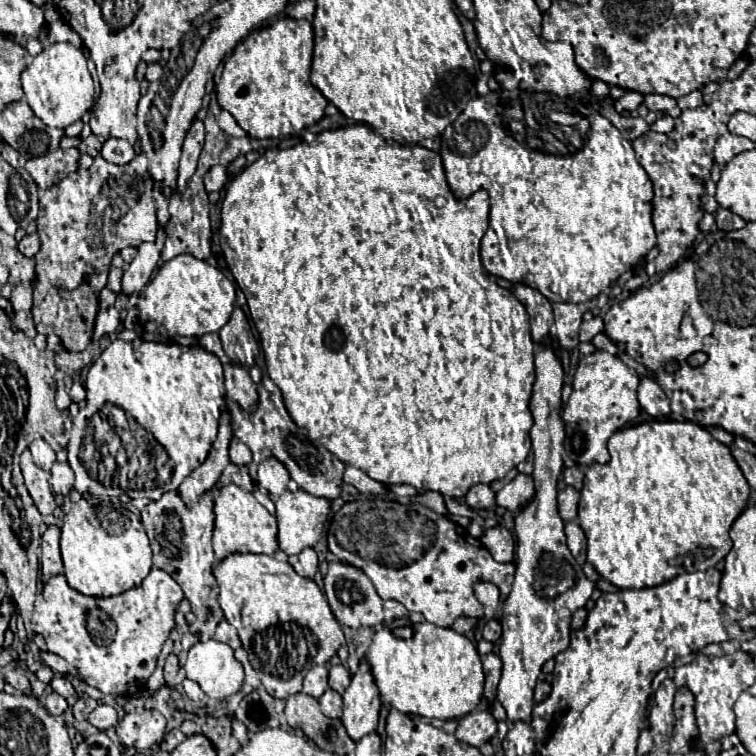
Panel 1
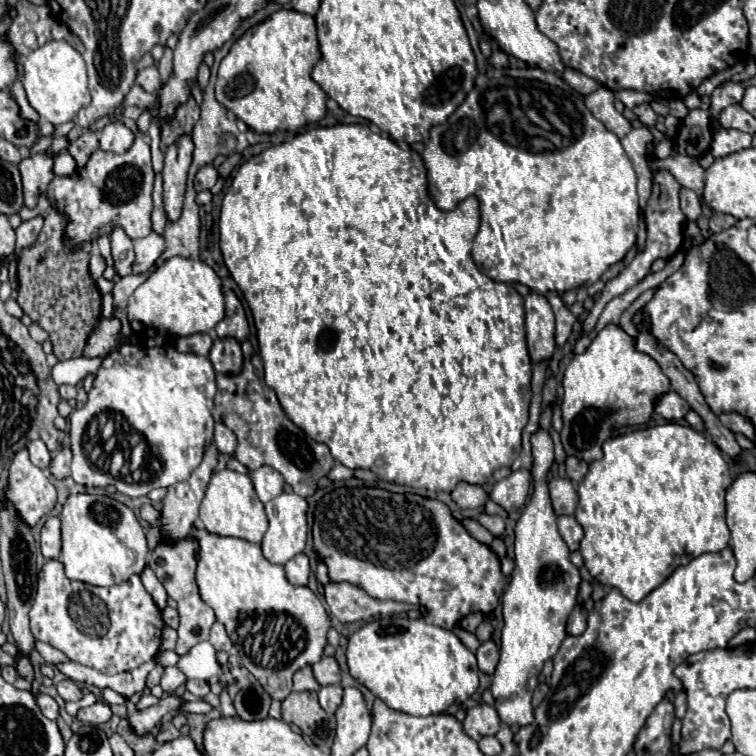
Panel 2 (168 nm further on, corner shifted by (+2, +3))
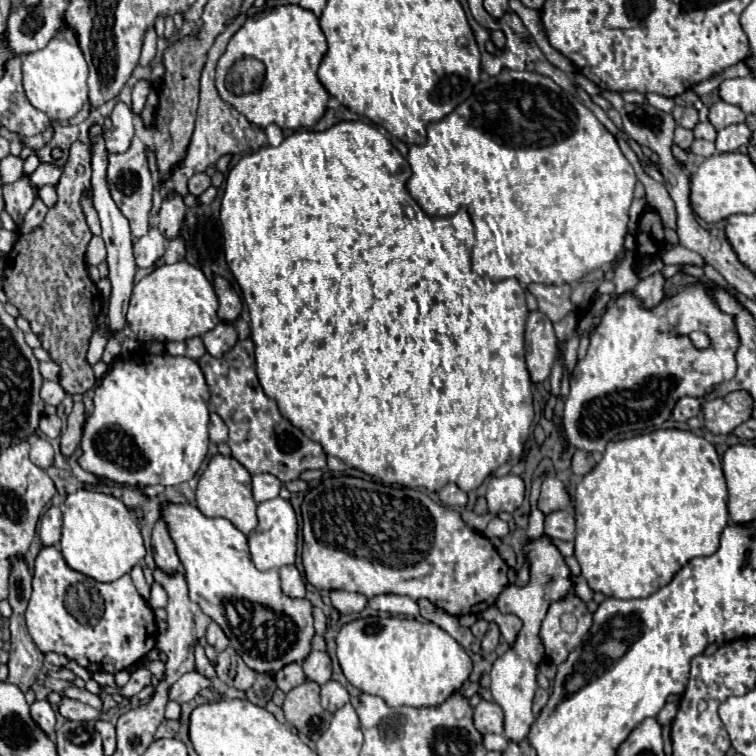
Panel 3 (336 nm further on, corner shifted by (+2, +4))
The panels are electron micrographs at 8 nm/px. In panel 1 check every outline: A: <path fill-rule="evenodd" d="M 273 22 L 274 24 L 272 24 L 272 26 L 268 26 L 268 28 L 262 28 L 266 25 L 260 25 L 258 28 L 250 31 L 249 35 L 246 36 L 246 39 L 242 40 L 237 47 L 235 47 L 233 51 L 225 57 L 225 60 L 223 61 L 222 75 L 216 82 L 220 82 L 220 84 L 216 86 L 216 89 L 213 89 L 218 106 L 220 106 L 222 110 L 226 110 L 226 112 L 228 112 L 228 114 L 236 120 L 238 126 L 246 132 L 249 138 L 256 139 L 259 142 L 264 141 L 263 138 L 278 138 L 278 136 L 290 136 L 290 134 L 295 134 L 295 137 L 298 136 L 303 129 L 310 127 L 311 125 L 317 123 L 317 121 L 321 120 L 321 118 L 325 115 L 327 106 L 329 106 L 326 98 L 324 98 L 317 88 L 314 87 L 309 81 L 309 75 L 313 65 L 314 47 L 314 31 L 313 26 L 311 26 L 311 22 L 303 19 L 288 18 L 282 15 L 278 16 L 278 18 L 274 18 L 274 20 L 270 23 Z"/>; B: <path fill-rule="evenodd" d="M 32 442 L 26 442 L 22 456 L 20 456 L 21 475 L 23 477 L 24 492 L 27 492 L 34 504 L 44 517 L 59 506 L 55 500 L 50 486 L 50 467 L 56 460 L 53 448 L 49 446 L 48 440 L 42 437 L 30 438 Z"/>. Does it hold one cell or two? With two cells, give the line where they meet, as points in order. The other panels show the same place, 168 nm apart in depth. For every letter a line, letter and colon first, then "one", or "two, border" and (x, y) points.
A: one
B: two, border (25, 446), (30, 452), (32, 460), (48, 471)

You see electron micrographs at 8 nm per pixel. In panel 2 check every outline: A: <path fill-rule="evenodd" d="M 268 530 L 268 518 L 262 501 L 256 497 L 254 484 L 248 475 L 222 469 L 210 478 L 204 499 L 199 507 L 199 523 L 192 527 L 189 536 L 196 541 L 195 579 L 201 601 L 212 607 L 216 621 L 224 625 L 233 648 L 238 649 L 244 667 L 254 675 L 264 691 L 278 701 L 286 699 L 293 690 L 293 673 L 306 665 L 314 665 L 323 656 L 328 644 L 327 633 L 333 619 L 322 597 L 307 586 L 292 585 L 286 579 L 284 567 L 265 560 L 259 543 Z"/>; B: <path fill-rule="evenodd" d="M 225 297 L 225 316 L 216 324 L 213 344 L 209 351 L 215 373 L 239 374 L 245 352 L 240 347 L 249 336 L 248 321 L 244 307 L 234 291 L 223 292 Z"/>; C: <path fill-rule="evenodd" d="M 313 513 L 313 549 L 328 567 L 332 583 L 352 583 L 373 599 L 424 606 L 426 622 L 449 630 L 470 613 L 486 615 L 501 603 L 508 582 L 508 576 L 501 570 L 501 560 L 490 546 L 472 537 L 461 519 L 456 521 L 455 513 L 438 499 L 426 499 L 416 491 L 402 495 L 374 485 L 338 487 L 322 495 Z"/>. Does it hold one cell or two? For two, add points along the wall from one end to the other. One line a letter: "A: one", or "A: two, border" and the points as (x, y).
A: two, border (199, 523), (210, 532), (237, 536), (258, 544)
B: two, border (214, 336), (232, 336), (242, 344)
C: one

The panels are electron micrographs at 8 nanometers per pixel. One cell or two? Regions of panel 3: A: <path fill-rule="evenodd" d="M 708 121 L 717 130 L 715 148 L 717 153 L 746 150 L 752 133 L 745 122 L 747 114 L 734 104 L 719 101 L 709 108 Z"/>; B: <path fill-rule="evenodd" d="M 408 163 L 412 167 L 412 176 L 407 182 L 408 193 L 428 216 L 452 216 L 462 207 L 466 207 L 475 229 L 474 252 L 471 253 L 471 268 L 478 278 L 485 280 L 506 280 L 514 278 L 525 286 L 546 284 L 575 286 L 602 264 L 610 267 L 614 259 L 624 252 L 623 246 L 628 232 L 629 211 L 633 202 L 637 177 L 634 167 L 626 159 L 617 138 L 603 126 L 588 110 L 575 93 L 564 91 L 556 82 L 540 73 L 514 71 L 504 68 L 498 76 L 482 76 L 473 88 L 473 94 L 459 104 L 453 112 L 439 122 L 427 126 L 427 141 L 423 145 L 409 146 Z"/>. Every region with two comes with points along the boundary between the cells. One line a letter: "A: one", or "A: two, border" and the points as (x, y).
A: two, border (744, 123), (732, 123), (717, 130)
B: one

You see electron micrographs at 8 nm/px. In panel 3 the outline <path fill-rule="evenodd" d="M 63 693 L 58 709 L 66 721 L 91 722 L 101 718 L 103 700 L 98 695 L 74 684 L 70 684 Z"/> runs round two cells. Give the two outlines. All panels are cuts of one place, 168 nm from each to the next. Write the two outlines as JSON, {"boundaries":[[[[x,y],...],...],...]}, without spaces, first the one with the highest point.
{"boundaries":[[[[70,684],[63,693],[63,697],[69,700],[77,700],[78,702],[83,702],[83,704],[89,704],[98,710],[101,710],[101,706],[103,705],[103,700],[98,695],[96,696],[96,694],[88,692],[86,688],[74,686],[74,684]]],[[[62,697],[58,709],[60,714],[66,718],[66,721],[91,722],[101,718],[101,710],[89,704],[83,704],[83,702],[78,702],[77,700],[69,700],[65,697]]]]}

